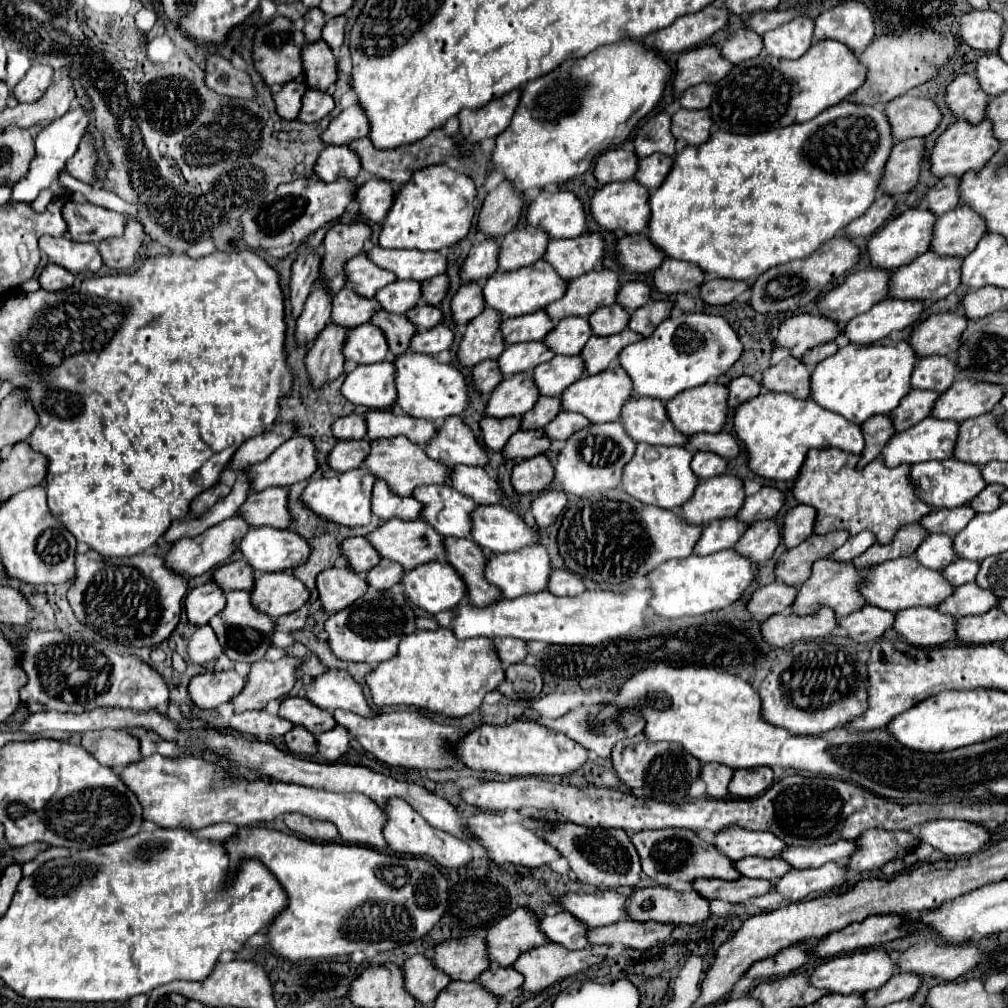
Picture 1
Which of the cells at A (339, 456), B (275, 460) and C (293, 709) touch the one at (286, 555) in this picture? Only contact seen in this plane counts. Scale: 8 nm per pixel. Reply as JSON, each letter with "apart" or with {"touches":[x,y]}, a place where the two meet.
{"A":"apart","B":"apart","C":"apart"}

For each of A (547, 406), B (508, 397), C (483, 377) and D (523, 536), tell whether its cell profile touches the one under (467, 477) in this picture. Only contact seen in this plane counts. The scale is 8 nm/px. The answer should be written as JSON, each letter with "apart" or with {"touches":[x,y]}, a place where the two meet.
{"A":"apart","B":"apart","C":"apart","D":{"touches":[488,503]}}

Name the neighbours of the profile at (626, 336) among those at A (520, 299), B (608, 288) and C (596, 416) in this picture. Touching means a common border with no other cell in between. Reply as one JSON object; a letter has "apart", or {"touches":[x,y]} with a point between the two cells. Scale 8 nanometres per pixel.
{"A":"apart","B":"apart","C":{"touches":[600,371]}}

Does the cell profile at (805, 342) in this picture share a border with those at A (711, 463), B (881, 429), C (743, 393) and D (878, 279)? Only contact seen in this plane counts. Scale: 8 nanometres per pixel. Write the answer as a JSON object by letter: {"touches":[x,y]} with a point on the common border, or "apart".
{"A":"apart","B":"apart","C":"apart","D":{"touches":[827,319]}}

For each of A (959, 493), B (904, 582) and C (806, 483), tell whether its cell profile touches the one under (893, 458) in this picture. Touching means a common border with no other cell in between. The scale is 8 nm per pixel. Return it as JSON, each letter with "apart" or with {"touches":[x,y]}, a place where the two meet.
{"A":{"touches":[930,459]},"B":"apart","C":{"touches":[892,467]}}

